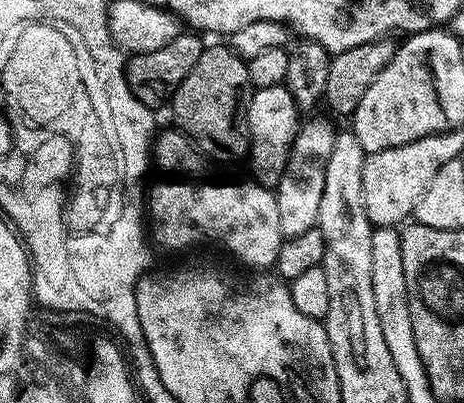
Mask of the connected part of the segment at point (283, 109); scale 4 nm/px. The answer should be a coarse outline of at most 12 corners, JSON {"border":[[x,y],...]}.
{"border":[[288,85],[247,102],[251,177],[283,180],[302,111]]}

